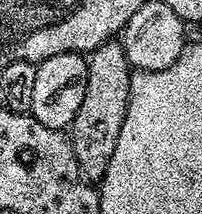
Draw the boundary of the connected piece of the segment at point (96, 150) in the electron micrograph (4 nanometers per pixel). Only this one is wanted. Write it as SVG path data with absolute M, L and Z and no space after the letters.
M110 40L99 49L88 55L87 92L83 95L83 104L79 104L79 112L75 112L75 120L71 127L71 141L75 160L79 164L79 172L90 184L100 183L107 172L107 164L111 164L111 156L115 156L115 144L119 144L119 132L123 128L123 120L129 103L129 89L134 71L127 56L123 52L120 41Z

